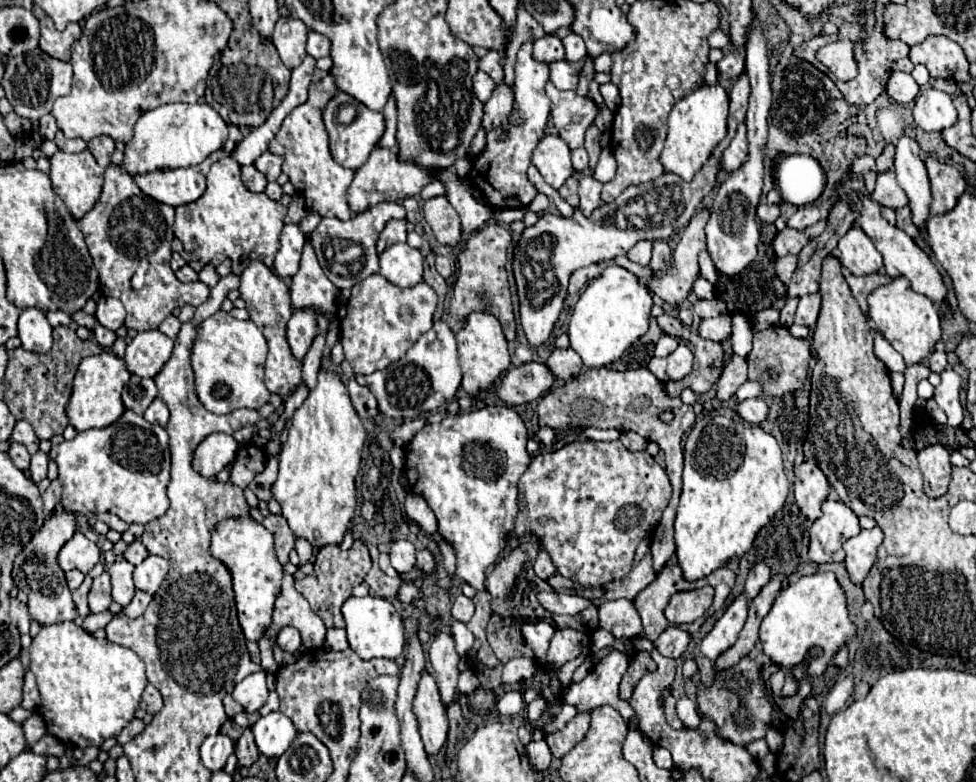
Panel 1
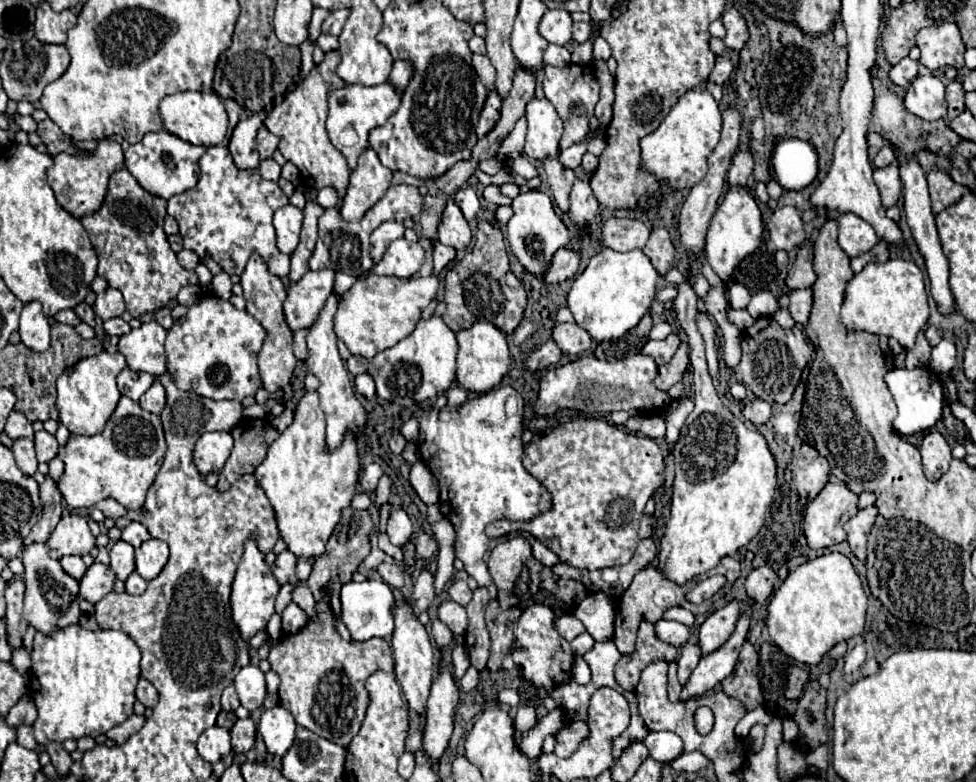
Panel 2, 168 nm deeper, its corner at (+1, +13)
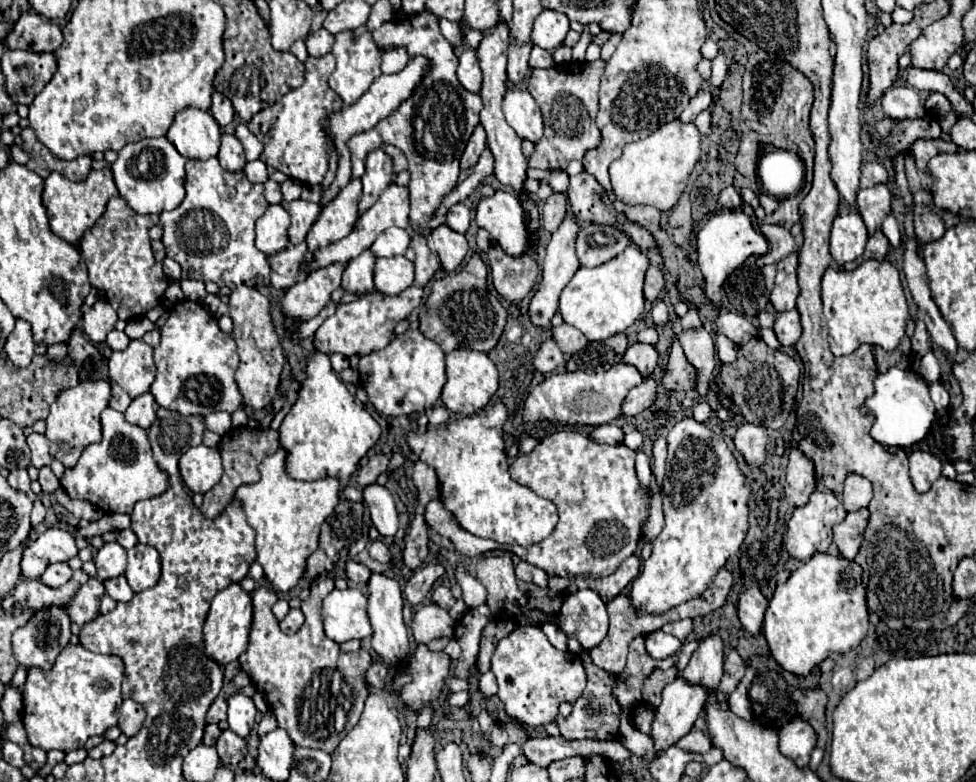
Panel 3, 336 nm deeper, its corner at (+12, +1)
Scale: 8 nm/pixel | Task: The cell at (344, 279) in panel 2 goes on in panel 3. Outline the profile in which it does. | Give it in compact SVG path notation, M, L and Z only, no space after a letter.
M404 256L378 258L374 266L374 286L386 296L396 296L414 282L414 264Z

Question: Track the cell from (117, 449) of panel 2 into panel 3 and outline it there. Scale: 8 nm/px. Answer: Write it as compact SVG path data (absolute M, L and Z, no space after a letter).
M110 406L102 412L102 440L84 448L78 464L68 468L62 478L62 488L70 498L86 500L104 512L124 514L130 514L136 502L164 494L168 486L170 478L154 460L146 430L128 424L124 414Z

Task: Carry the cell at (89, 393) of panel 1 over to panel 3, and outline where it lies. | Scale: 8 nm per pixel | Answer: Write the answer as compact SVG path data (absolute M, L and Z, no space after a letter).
M80 382L66 392L60 392L58 400L50 406L50 414L46 418L46 438L50 440L50 454L64 464L64 468L72 468L86 446L98 442L102 438L100 432L100 412L108 406L110 400L110 384L96 382Z

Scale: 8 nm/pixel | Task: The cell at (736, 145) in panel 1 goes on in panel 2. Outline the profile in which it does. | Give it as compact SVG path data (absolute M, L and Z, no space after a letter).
M739 146L739 150L733 156L729 174L727 174L727 182L729 184L747 184L747 178L753 170L753 156L751 150L747 146Z

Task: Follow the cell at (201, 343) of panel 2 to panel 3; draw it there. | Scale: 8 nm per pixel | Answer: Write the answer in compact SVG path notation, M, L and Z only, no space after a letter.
M182 300L172 306L170 316L166 324L160 328L162 342L154 348L154 364L158 368L156 380L150 386L150 392L154 394L158 406L166 410L174 410L182 416L194 414L194 416L208 416L212 412L234 412L242 406L242 396L238 392L238 384L234 380L234 372L238 368L238 350L234 344L234 338L230 334L224 334L218 328L218 322L210 312L200 304L192 300Z

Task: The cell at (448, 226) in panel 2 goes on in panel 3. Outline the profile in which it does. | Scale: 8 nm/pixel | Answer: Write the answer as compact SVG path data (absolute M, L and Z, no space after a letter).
M440 224L430 236L428 236L428 246L434 254L438 254L442 268L446 272L458 270L462 264L466 252L468 252L468 242L464 234L458 234L450 230L446 224Z

